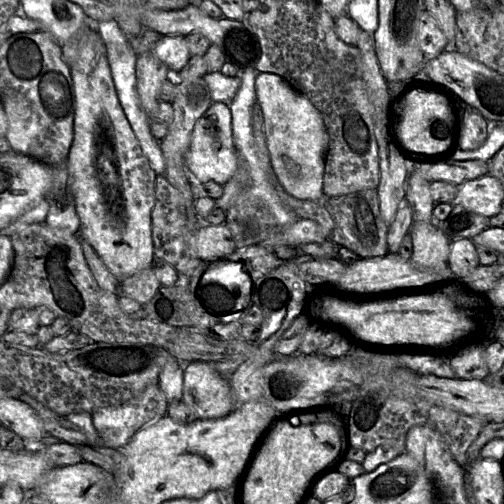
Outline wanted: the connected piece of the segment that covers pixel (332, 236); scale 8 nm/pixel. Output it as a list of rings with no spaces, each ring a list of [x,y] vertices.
[[[256,102],[253,107],[252,133],[255,150],[261,167],[268,173],[281,201],[298,219],[309,219],[317,222],[324,230],[327,240],[340,247],[345,247],[360,259],[373,258],[388,254],[388,225],[382,218],[377,189],[364,189],[341,196],[323,194],[318,199],[300,200],[290,195],[277,180],[271,166],[270,154],[266,143],[263,127],[263,114]]]

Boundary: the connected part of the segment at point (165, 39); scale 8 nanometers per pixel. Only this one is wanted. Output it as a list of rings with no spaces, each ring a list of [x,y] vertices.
[[[161,35],[152,53],[162,61],[173,74],[179,74],[191,56],[185,38],[179,35]]]

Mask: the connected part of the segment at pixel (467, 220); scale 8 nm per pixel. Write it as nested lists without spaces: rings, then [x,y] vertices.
[[[453,203],[453,209],[448,218],[437,222],[438,228],[450,242],[458,239],[472,239],[490,226],[490,218],[468,210],[459,203]]]

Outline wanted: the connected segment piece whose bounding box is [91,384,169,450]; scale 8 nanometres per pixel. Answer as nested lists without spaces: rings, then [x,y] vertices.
[[[159,384],[149,386],[140,396],[121,406],[100,408],[91,414],[93,425],[101,439],[101,445],[119,450],[137,431],[166,415],[169,402]]]

